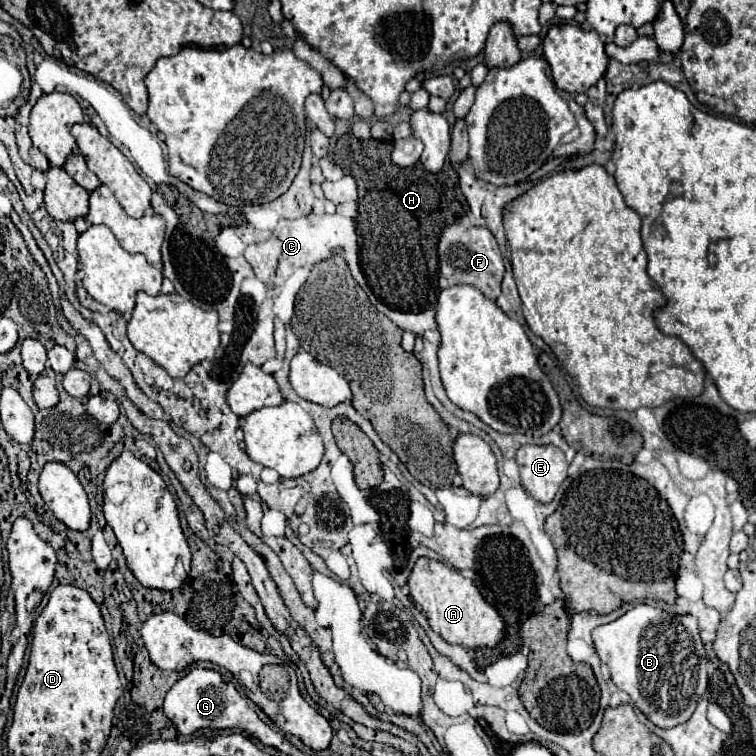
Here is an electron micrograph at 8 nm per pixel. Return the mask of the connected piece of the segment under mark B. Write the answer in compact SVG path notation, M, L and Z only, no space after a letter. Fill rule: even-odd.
M640 604L612 624L592 632L594 648L608 664L614 684L624 690L636 708L658 728L672 728L686 722L708 688L706 648L700 640L694 616L672 616L662 608Z

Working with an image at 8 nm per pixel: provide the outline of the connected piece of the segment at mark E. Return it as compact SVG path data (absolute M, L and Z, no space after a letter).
M522 446L516 452L522 488L538 502L550 502L566 480L568 462L556 446Z

